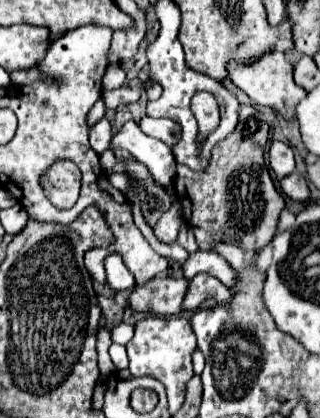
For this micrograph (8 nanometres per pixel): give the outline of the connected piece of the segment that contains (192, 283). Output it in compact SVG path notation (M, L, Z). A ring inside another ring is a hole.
M198 274L188 280L188 290L186 290L186 298L184 298L186 302L182 302L182 310L196 310L208 298L214 298L218 304L226 306L226 302L230 302L232 294L230 294L230 290L226 290L226 286L222 286L210 274Z

